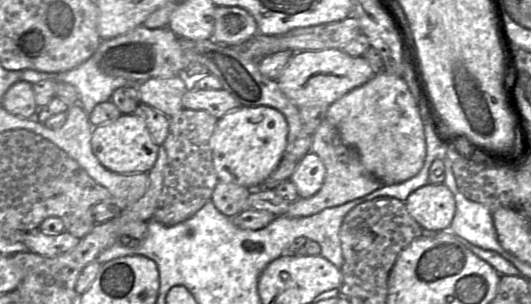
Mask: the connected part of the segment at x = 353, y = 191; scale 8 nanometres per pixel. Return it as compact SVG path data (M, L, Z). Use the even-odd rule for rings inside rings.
M325 118L312 135L311 151L317 154L326 169L326 175L320 190L311 197L298 198L290 207L285 217L306 217L326 208L340 206L346 202L361 198L384 186L363 166L358 152L343 143L337 128Z

